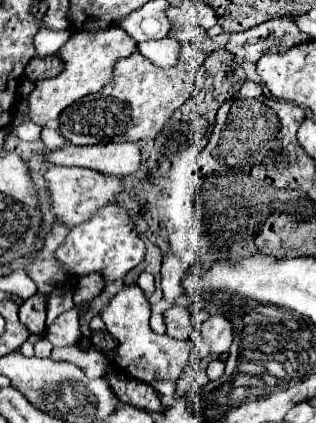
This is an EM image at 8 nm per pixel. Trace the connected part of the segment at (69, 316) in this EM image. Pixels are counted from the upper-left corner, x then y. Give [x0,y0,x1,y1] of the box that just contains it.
[47,310,81,346]

